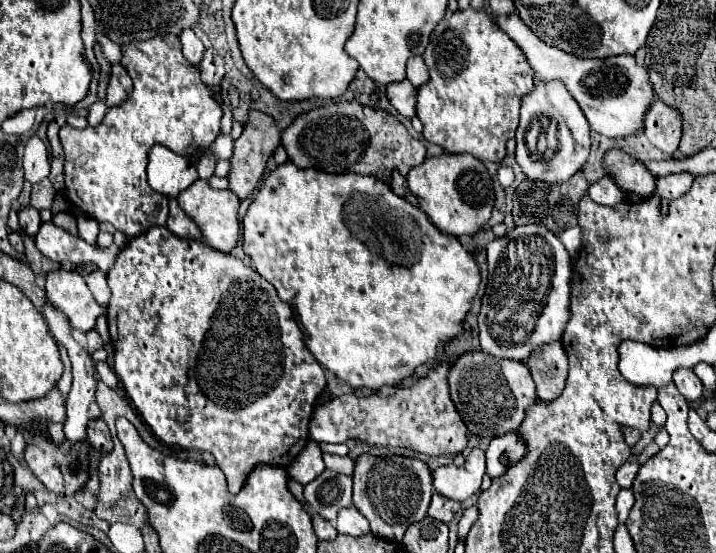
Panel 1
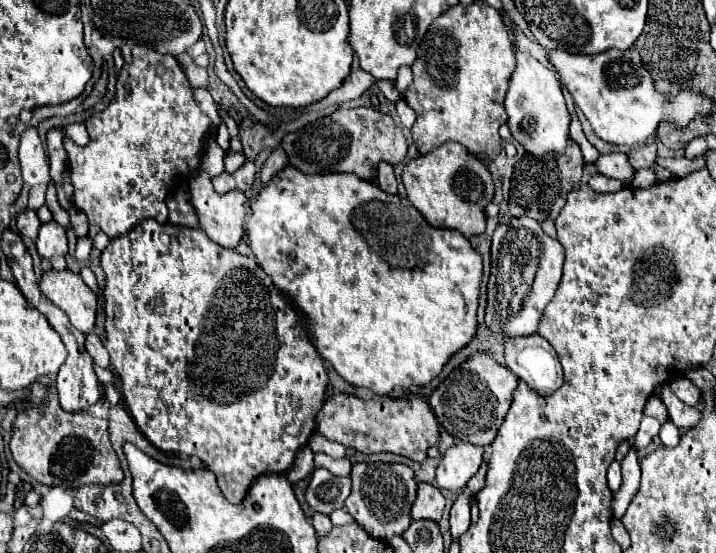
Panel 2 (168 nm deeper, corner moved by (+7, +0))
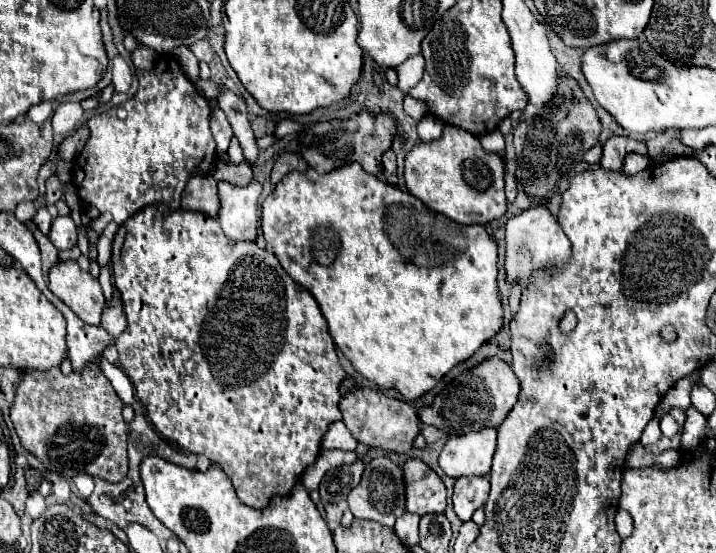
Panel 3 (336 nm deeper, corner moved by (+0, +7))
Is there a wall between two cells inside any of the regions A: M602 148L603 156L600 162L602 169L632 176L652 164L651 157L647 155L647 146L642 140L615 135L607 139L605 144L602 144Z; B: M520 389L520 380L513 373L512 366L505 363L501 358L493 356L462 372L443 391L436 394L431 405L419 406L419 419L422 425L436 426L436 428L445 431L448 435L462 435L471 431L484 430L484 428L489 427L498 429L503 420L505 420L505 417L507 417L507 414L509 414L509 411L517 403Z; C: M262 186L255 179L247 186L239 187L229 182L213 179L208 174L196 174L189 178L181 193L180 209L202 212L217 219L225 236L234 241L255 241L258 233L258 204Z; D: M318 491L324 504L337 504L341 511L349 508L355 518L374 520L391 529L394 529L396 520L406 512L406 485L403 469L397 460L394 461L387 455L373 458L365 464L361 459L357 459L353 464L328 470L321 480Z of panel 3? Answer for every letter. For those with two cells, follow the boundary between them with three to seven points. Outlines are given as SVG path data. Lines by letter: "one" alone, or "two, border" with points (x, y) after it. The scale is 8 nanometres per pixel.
A: two, border (646, 155), (640, 152), (629, 152), (624, 157), (622, 171)
B: one
C: two, border (218, 182), (216, 188), (219, 208), (216, 218)
D: two, border (364, 464), (358, 484), (346, 495), (345, 500), (348, 507)

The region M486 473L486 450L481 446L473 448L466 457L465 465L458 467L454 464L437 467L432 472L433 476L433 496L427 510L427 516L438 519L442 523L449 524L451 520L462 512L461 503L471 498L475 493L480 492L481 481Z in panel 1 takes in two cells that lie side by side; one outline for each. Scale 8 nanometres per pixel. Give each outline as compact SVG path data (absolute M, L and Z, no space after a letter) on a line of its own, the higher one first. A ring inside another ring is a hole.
M485 447L473 448L466 457L465 465L461 467L454 464L443 465L432 472L434 492L461 504L480 492L485 473Z
M433 492L427 516L449 524L455 516L461 514L461 509L462 507L459 502L446 499L439 495L439 493Z

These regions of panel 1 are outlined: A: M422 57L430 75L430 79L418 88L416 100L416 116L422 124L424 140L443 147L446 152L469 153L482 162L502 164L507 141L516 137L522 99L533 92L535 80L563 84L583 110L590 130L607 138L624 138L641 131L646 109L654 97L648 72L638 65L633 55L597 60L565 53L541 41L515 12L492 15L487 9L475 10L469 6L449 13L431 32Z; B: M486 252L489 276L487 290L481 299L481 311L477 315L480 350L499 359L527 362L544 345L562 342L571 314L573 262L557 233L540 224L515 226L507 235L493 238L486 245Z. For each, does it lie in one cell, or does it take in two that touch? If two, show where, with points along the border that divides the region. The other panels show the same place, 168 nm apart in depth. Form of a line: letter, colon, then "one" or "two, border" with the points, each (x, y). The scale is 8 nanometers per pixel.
A: two, border (493, 15), (495, 23), (523, 53), (536, 79)
B: one

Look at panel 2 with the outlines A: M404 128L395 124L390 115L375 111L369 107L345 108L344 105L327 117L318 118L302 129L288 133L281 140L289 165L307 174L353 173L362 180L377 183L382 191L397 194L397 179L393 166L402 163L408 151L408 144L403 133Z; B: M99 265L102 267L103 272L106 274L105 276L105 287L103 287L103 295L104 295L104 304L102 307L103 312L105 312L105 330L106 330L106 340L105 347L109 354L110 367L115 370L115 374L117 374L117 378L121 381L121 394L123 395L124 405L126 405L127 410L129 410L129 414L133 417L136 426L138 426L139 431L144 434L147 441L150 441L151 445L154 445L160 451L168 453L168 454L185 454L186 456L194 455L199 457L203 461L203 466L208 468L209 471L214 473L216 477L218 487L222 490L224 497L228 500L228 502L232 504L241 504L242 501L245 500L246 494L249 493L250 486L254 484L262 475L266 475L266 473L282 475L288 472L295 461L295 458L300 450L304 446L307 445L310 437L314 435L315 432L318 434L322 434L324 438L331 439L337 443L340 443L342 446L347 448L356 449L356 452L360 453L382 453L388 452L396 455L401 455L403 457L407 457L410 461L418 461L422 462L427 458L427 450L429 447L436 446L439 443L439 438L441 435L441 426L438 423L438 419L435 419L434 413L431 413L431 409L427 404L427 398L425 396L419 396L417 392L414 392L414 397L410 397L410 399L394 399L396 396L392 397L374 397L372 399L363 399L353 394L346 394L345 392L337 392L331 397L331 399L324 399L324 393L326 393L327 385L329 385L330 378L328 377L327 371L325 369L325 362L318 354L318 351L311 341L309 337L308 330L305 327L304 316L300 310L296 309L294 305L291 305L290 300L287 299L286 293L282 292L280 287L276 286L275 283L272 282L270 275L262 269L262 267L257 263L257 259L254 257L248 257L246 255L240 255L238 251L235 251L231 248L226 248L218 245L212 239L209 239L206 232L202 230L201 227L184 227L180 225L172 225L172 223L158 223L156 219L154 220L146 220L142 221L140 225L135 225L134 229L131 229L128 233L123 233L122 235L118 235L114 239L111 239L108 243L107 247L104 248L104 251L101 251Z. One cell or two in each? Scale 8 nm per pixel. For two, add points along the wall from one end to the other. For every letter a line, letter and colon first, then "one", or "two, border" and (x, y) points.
A: two, border (392, 166), (385, 161), (381, 161), (376, 166), (376, 182)
B: two, border (325, 401), (316, 414), (315, 431)

